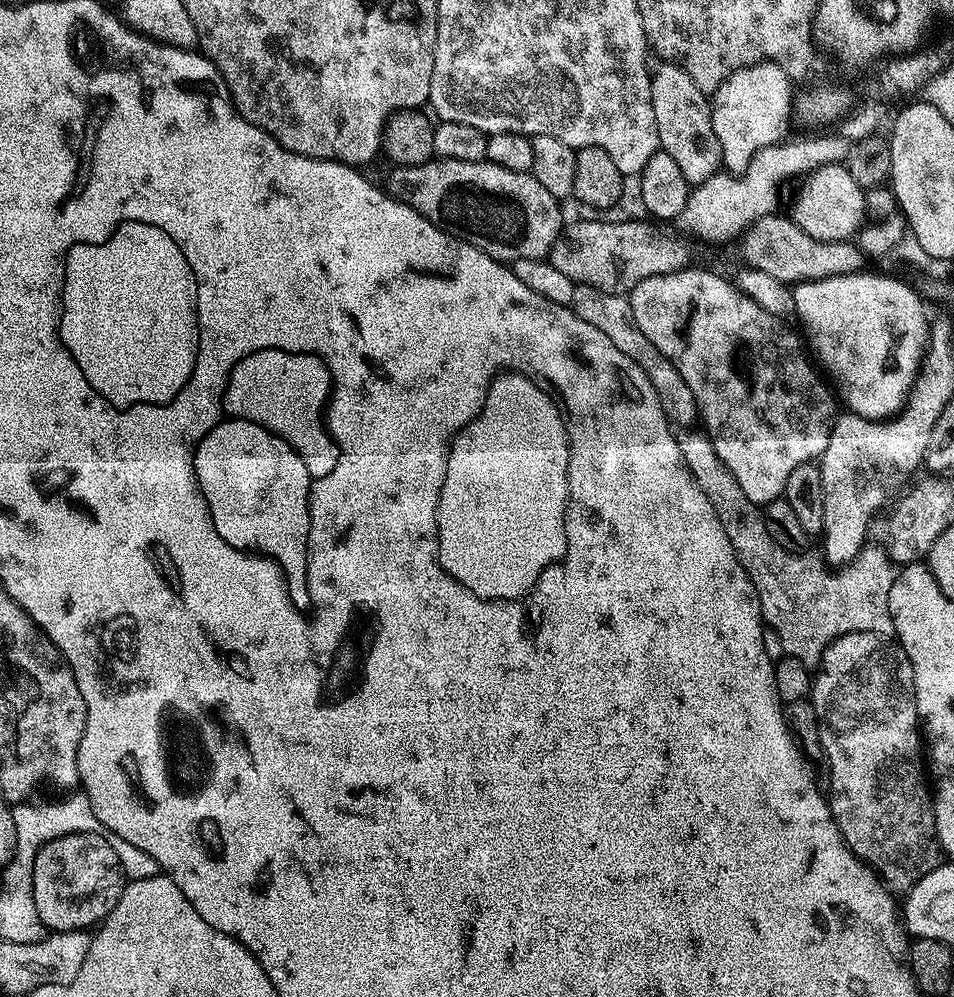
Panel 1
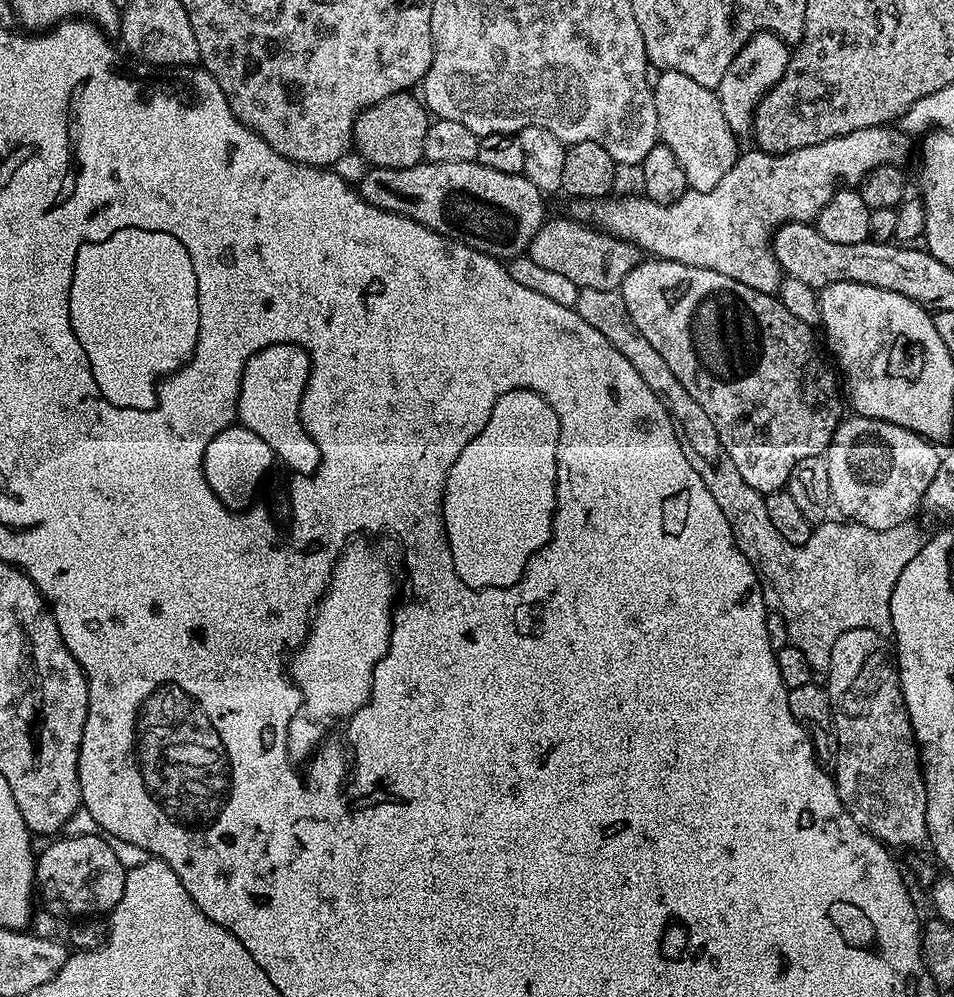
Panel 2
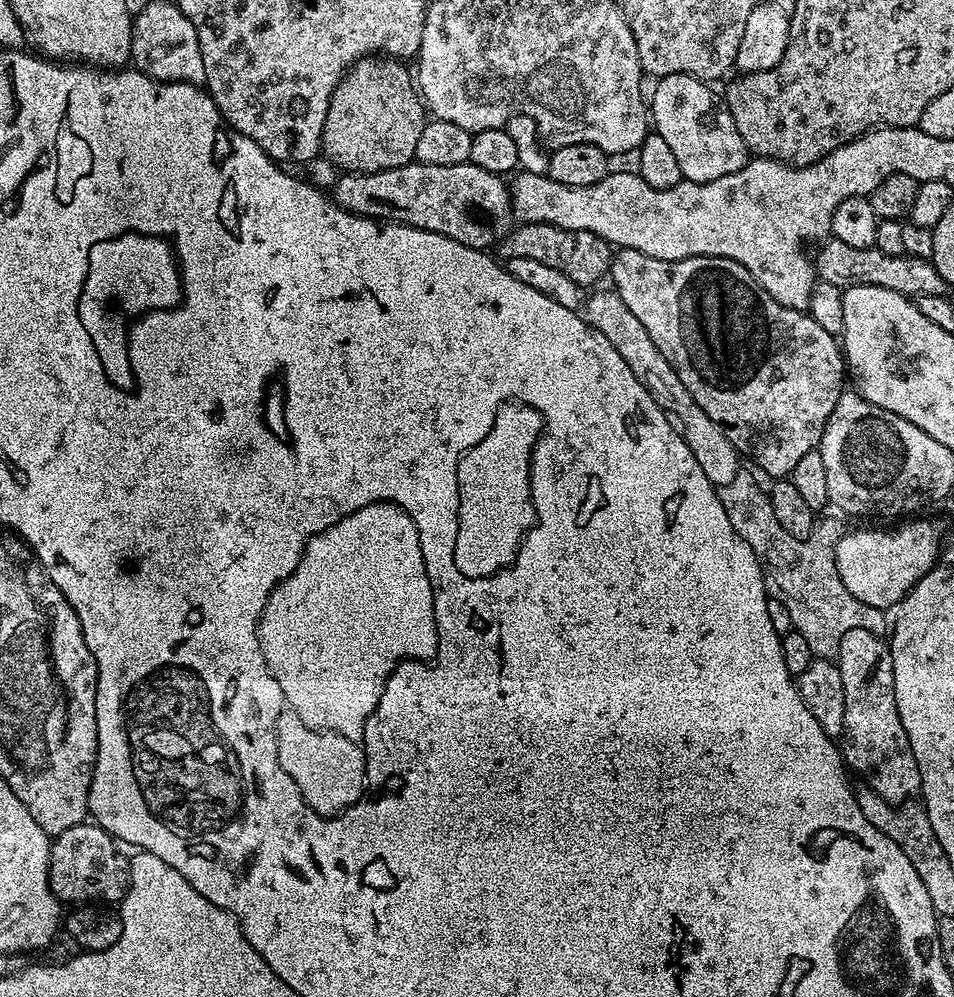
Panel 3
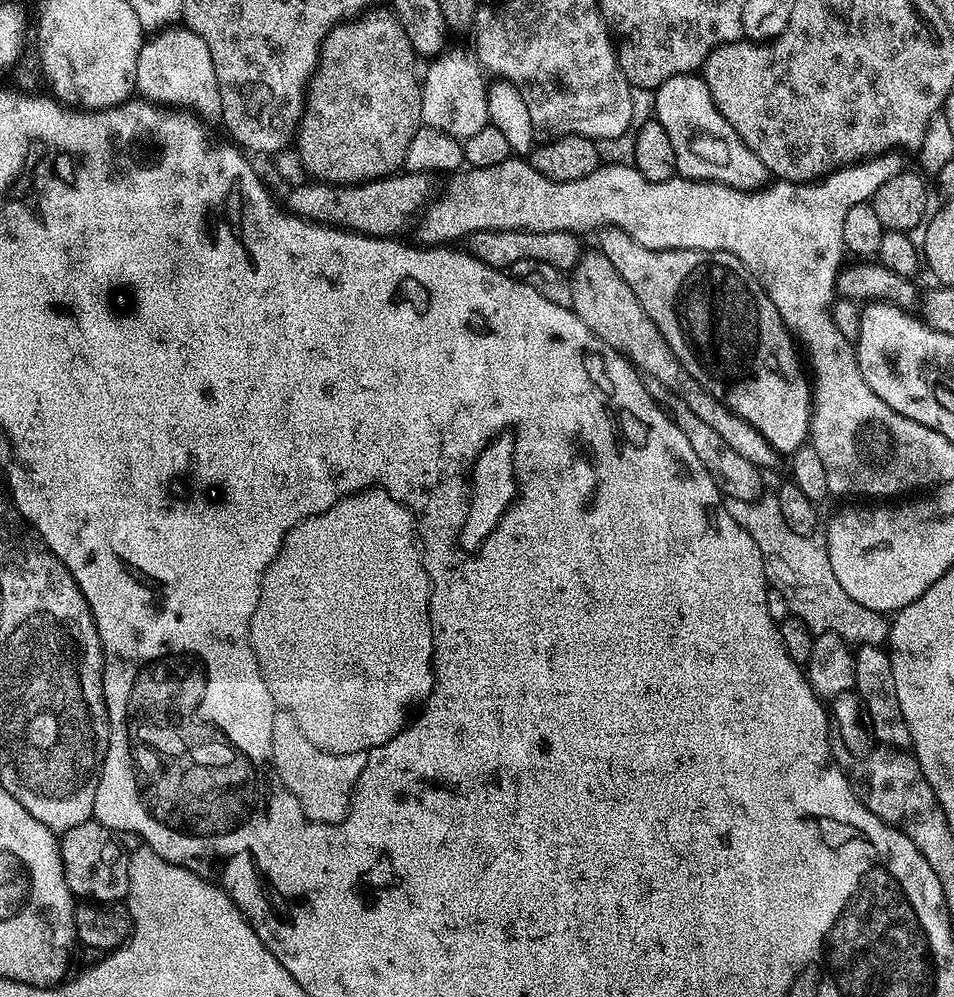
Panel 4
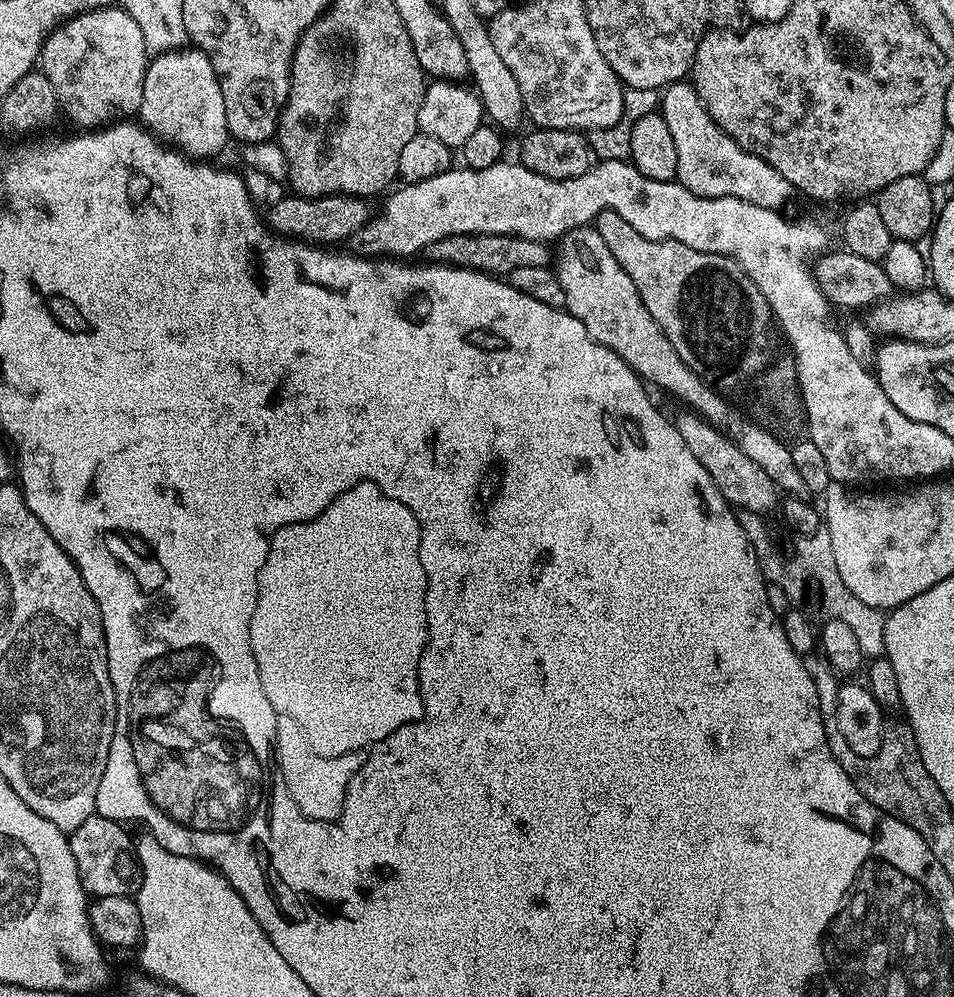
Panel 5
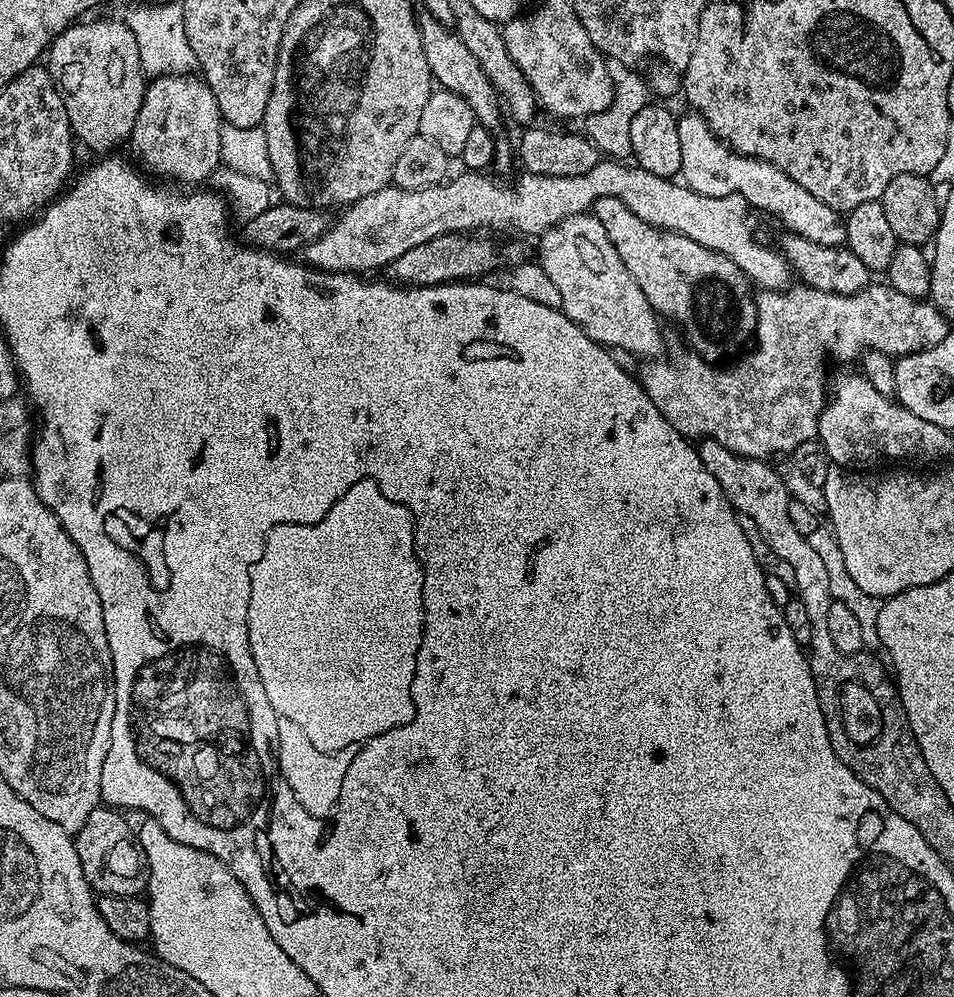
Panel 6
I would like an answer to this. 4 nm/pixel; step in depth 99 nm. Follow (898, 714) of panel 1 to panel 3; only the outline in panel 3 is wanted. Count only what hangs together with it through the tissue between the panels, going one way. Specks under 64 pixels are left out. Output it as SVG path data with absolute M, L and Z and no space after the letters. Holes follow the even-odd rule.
M861 628L850 630L842 638L836 656L845 690L843 735L852 743L842 748L845 765L890 804L915 797L920 790L918 762L914 750L910 750L910 738L902 730L902 718L898 718L894 702L894 662L889 643Z

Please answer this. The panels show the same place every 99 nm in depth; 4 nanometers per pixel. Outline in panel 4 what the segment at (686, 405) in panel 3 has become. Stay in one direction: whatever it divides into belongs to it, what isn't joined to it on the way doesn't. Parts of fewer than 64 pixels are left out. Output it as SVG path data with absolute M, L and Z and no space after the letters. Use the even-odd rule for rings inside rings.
M649 379L647 386L649 394L656 399L656 403L666 409L668 415L678 426L678 430L682 430L682 434L686 434L686 439L690 441L690 447L694 450L694 454L698 454L702 466L706 466L706 470L714 478L721 493L725 497L759 500L765 491L764 480L760 477L763 476L761 469L746 462L746 458L742 458L742 454L730 450L730 446L726 446L726 442L722 442L722 438L718 438L717 432L711 426L706 426L706 422L702 422L702 418L698 418L698 414L694 414L694 410L690 410L690 406L686 406L686 402L682 402L682 398L678 398L673 392L668 391L666 386L662 386L662 382Z

